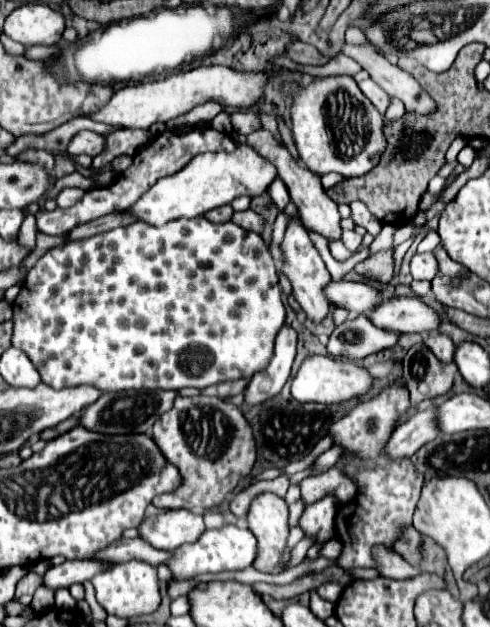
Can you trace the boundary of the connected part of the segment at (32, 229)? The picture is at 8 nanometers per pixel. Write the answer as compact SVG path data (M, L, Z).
M24 210L24 222L22 222L22 228L20 228L20 234L18 234L18 242L24 244L24 246L34 248L34 244L36 244L36 232L38 232L36 218L28 210Z

